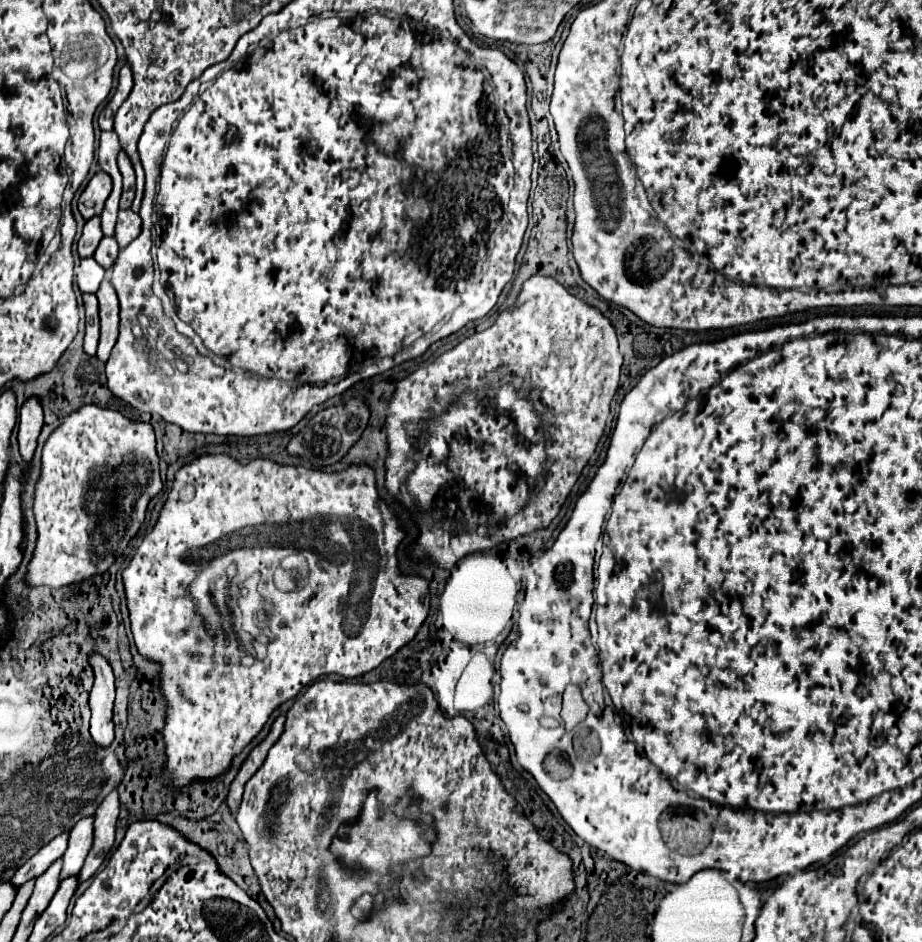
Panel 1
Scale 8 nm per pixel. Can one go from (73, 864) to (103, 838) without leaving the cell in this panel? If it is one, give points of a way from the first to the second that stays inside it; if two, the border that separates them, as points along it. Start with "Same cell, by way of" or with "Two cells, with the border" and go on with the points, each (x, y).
Two cells, with the border (78, 875), (84, 867), (84, 862), (94, 845), (95, 813)

